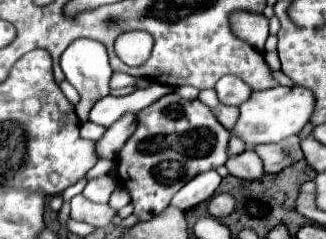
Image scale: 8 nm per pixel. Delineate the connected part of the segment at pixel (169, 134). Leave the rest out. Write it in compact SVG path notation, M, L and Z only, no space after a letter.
M165 94L141 110L141 114L137 114L137 128L117 158L117 180L129 190L135 214L141 220L155 218L191 178L223 166L229 158L229 138L231 132L225 130L199 100L183 100L179 94Z

